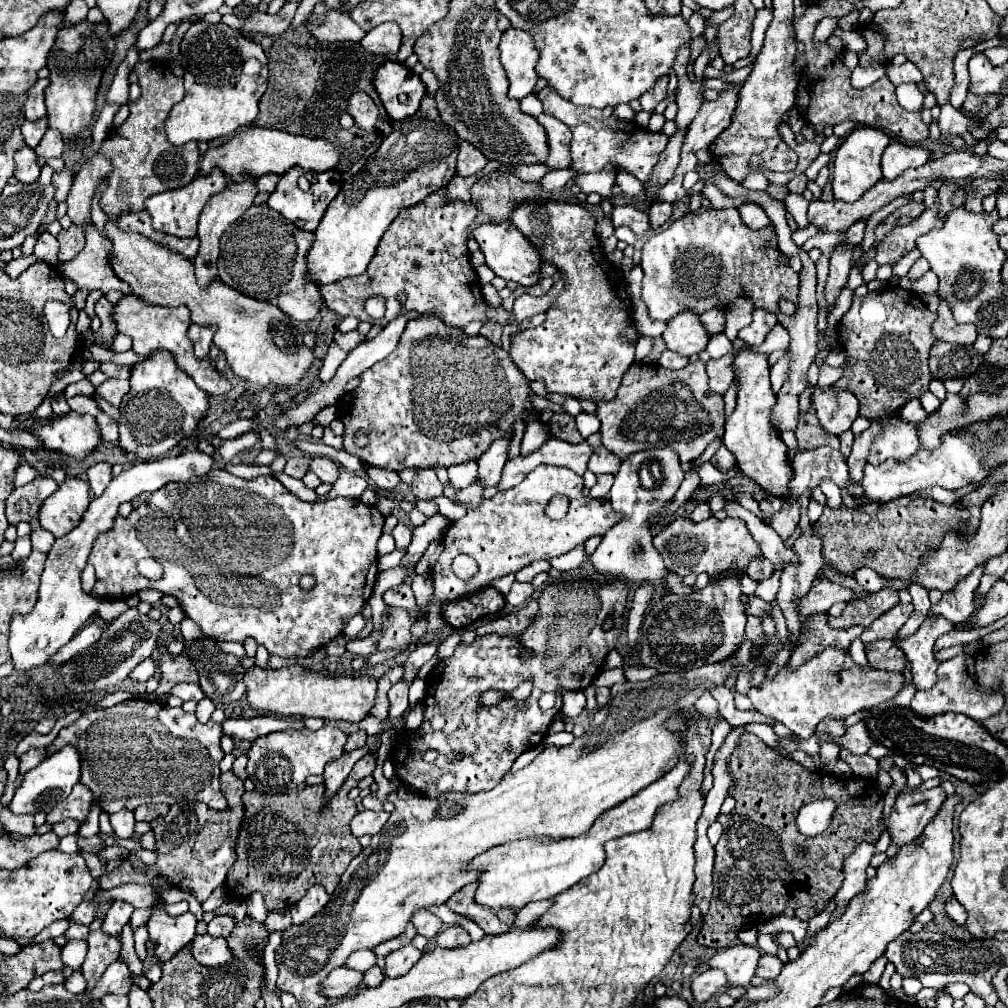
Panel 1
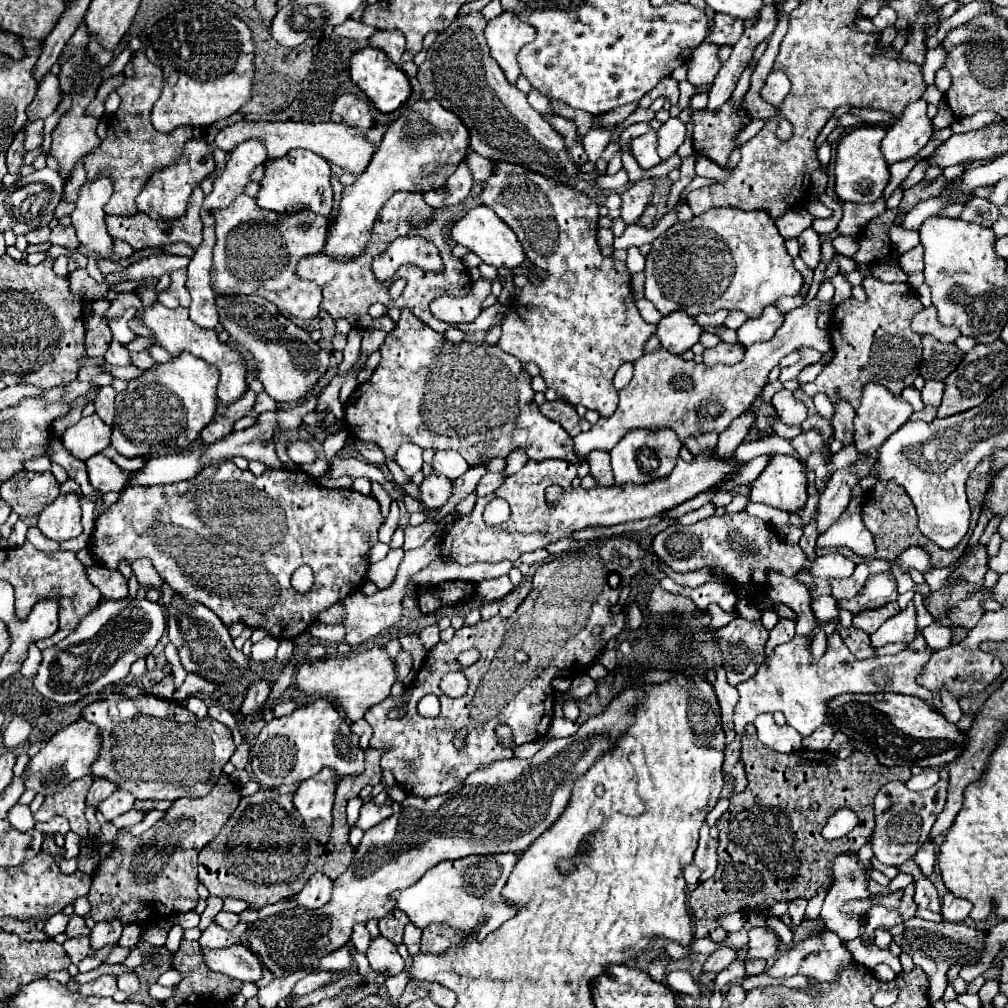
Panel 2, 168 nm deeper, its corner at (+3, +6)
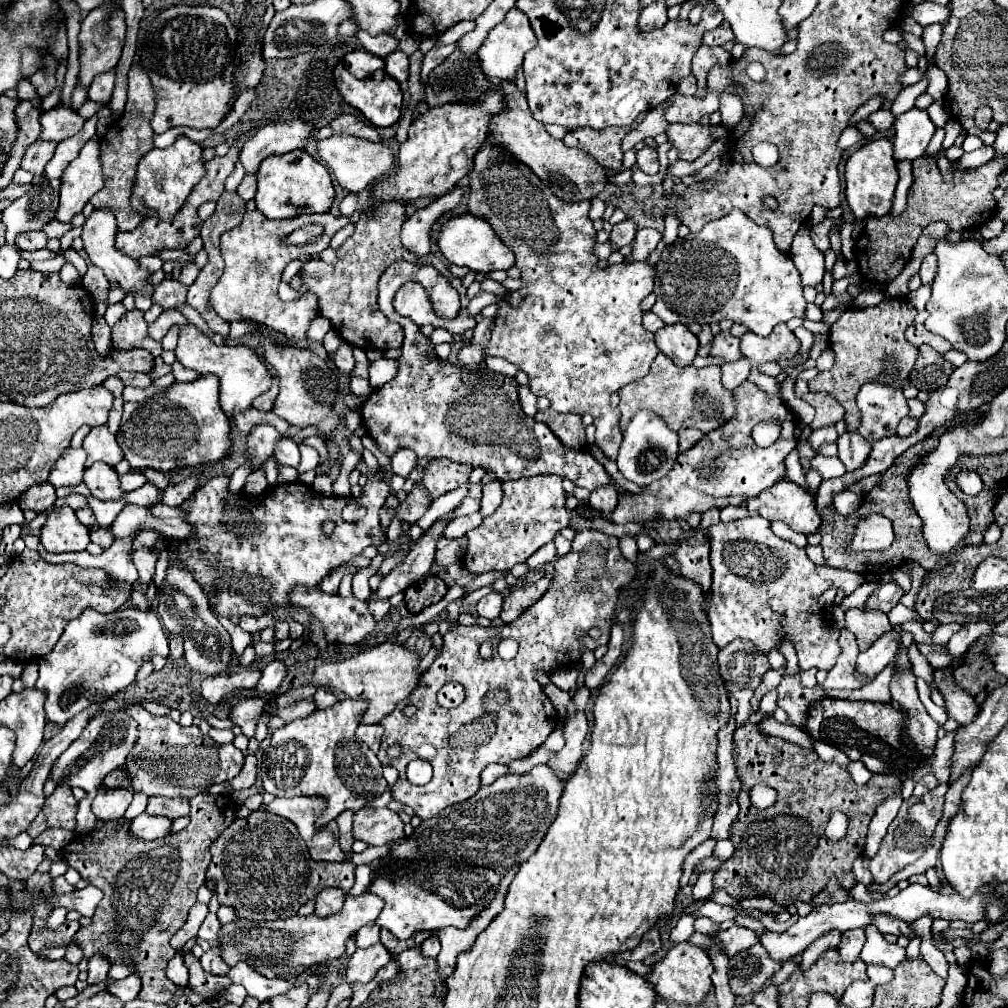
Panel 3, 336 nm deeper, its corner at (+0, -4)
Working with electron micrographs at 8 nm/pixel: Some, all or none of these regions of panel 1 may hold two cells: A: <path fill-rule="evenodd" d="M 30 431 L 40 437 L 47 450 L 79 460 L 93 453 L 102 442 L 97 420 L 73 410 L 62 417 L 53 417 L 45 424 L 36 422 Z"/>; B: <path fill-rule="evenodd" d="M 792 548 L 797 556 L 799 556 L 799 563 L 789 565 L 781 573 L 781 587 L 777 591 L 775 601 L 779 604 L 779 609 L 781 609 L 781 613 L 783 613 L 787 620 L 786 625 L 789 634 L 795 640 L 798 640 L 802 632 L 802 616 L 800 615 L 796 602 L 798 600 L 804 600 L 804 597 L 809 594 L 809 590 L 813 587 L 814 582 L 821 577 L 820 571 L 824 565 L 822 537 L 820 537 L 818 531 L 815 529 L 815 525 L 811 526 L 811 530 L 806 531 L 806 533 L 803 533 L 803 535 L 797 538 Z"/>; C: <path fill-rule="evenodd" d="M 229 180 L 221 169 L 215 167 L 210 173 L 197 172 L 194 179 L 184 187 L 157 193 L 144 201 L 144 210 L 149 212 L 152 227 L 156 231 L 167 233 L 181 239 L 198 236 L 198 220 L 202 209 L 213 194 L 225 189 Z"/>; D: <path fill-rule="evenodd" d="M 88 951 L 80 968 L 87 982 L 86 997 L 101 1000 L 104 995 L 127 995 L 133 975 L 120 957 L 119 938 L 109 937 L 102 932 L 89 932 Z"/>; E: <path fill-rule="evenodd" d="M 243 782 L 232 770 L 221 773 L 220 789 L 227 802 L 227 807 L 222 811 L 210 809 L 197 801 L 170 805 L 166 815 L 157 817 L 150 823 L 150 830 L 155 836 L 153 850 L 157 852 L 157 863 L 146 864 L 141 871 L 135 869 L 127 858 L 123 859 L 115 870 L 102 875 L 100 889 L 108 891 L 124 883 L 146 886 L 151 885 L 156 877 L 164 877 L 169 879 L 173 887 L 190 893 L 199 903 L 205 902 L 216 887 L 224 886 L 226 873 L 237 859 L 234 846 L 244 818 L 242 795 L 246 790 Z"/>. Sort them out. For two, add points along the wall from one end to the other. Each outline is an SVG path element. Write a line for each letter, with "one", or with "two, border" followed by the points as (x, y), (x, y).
A: one
B: one
C: one
D: two, border (118, 959), (102, 973), (86, 992)
E: one

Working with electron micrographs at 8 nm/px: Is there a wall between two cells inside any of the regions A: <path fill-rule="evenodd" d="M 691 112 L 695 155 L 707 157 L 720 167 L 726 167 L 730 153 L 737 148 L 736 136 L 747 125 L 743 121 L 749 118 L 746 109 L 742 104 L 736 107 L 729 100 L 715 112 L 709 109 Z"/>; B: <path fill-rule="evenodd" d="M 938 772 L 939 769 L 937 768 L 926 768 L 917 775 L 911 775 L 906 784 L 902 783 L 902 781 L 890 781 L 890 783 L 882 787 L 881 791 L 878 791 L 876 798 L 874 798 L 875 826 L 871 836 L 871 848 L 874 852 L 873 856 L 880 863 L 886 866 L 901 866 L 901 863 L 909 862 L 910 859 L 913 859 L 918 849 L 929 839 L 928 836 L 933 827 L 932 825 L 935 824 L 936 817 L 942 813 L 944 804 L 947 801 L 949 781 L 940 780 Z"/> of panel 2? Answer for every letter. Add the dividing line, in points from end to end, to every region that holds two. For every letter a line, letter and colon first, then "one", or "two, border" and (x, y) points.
A: one
B: two, border (939, 780), (928, 788), (920, 790), (914, 790), (905, 786)

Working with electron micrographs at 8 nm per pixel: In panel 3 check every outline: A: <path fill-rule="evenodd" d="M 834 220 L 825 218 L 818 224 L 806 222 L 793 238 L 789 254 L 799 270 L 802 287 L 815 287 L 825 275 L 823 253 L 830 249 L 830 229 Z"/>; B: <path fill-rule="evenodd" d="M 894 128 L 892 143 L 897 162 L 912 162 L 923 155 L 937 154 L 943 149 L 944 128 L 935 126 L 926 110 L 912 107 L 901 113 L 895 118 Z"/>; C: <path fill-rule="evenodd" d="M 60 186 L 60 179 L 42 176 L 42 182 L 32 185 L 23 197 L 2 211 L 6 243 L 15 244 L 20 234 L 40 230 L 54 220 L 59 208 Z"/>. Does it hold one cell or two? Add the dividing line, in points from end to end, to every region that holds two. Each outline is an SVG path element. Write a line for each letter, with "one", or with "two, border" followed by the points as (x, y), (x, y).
A: two, border (812, 224), (809, 229), (809, 236), (812, 242), (823, 252)
B: two, border (937, 127), (926, 145), (924, 151), (926, 154)
C: one

